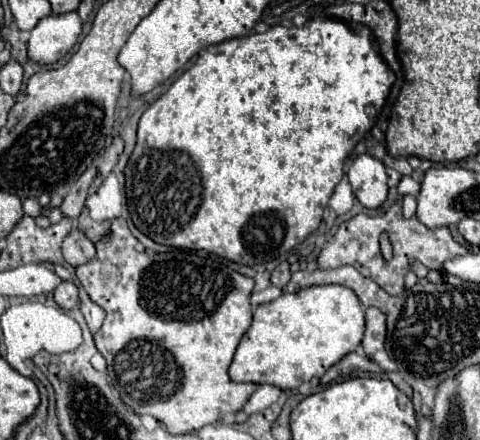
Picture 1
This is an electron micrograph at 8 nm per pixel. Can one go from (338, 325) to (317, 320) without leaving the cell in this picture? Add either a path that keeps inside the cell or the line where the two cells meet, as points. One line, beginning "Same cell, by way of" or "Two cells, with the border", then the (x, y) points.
Same cell, by way of (328, 318)

